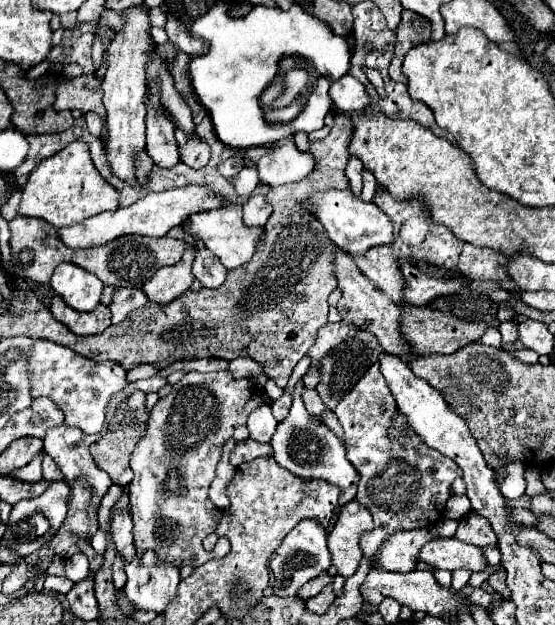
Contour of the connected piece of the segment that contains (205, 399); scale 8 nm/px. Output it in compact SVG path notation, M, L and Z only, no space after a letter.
M227 371L215 373L187 373L179 383L173 385L173 391L157 401L147 421L147 431L143 439L137 443L131 453L131 469L135 473L129 483L129 509L133 515L133 533L135 547L141 557L143 551L153 549L161 559L169 559L175 565L185 565L185 561L193 561L195 567L207 563L215 557L215 553L207 553L201 547L201 541L213 533L221 521L221 511L209 501L207 489L215 475L215 465L221 457L221 445L233 437L233 429L237 425L245 425L249 413L265 403L259 391L249 387L249 379L233 379Z

